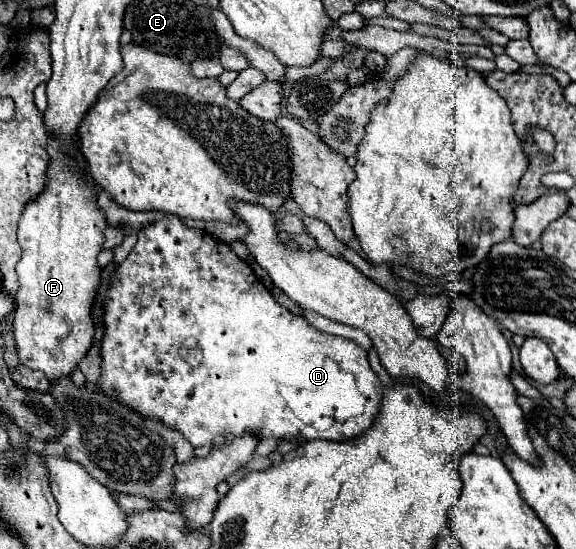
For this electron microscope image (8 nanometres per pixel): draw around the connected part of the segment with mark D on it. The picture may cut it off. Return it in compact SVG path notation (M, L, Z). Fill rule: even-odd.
M169 214L165 220L155 222L151 226L142 229L138 239L127 256L125 262L118 266L114 280L107 290L107 300L103 302L103 324L105 324L105 336L101 342L101 378L97 382L99 390L105 394L115 394L125 406L139 412L143 418L157 420L185 436L185 440L193 448L201 446L215 446L219 436L243 436L243 434L255 434L259 440L275 438L275 440L295 440L295 442L307 442L307 440L331 440L331 442L347 442L371 428L379 416L381 410L381 398L383 398L383 384L377 378L377 374L371 370L367 360L367 350L359 344L317 332L311 328L305 318L295 316L281 304L277 304L271 296L271 292L259 282L259 278L253 274L249 264L245 264L241 258L235 256L235 252L221 240L213 238L205 230L187 228L177 216Z

